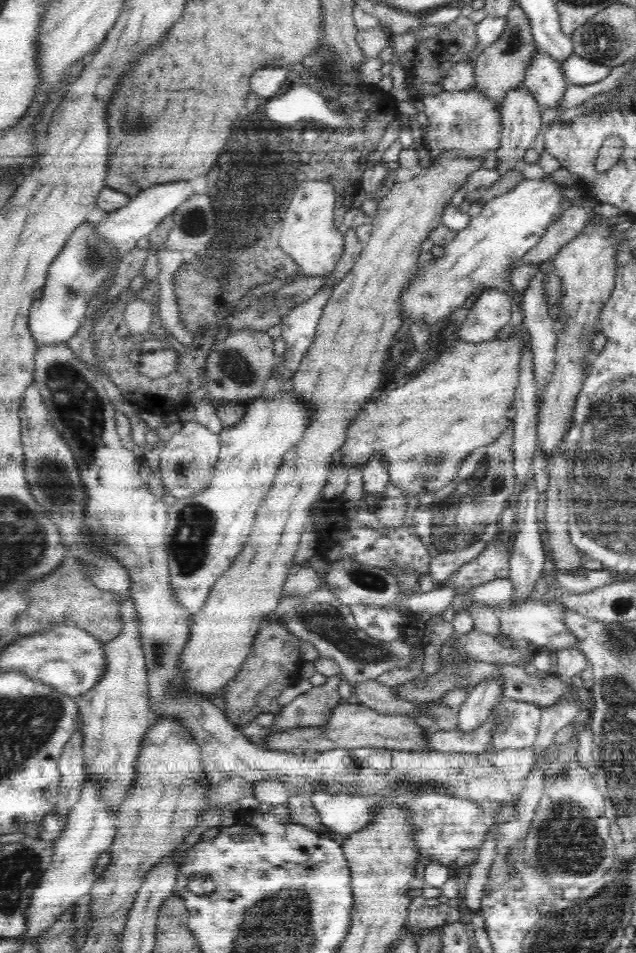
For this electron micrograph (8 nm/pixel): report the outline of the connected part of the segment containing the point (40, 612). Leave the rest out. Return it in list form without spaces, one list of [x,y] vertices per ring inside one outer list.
[[[66,556],[52,575],[30,584],[28,608],[21,612],[16,620],[18,633],[26,636],[57,625],[72,625],[86,630],[103,643],[120,635],[123,628],[119,614],[121,598],[97,588],[84,574],[85,568],[81,561],[74,556]]]

